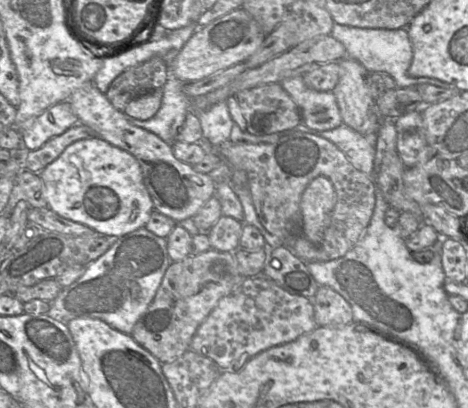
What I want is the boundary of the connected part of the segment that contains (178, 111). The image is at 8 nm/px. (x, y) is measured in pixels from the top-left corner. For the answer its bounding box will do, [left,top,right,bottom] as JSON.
[127,68,192,144]

